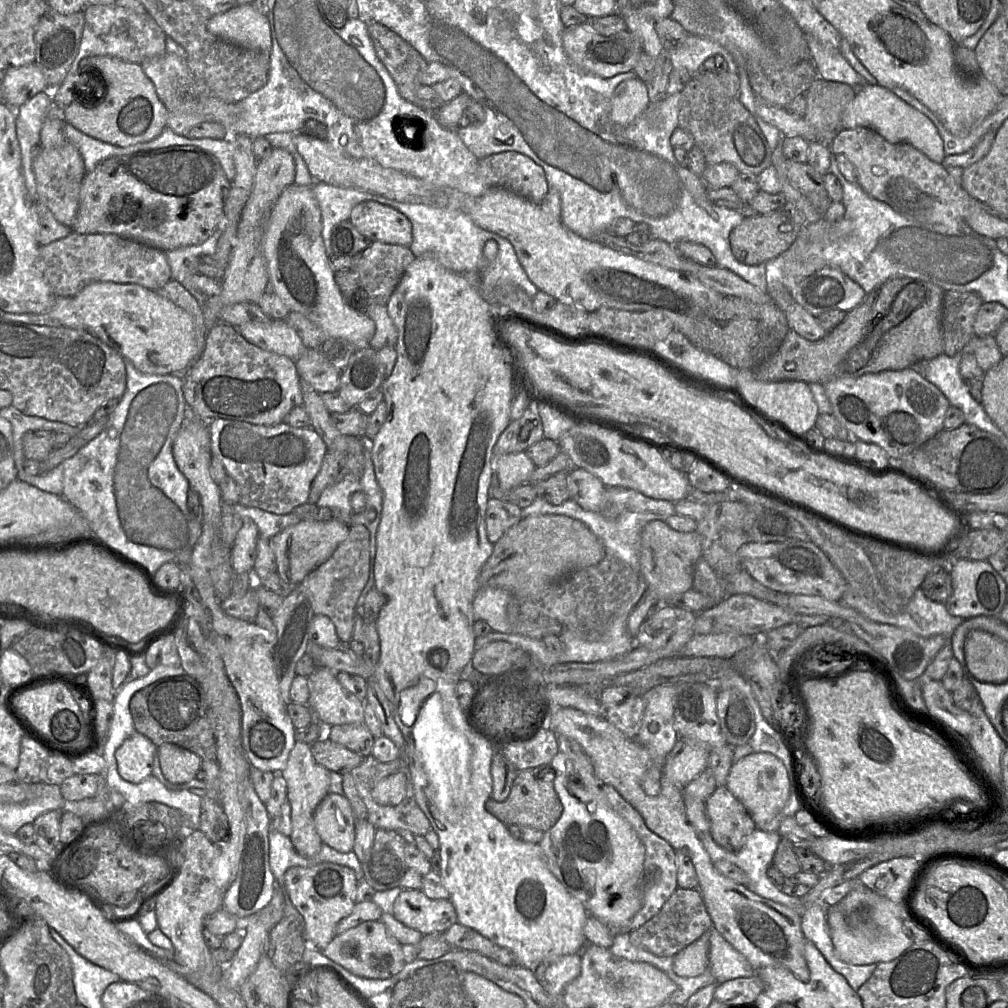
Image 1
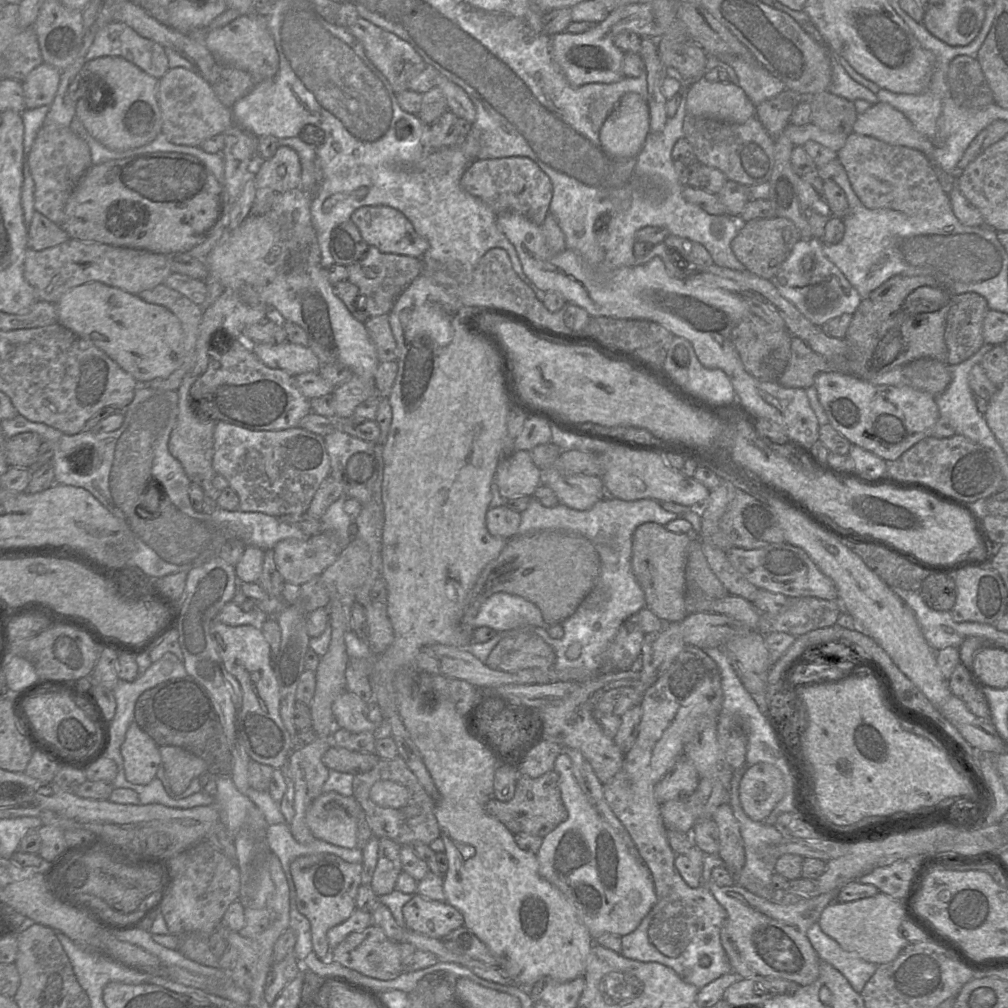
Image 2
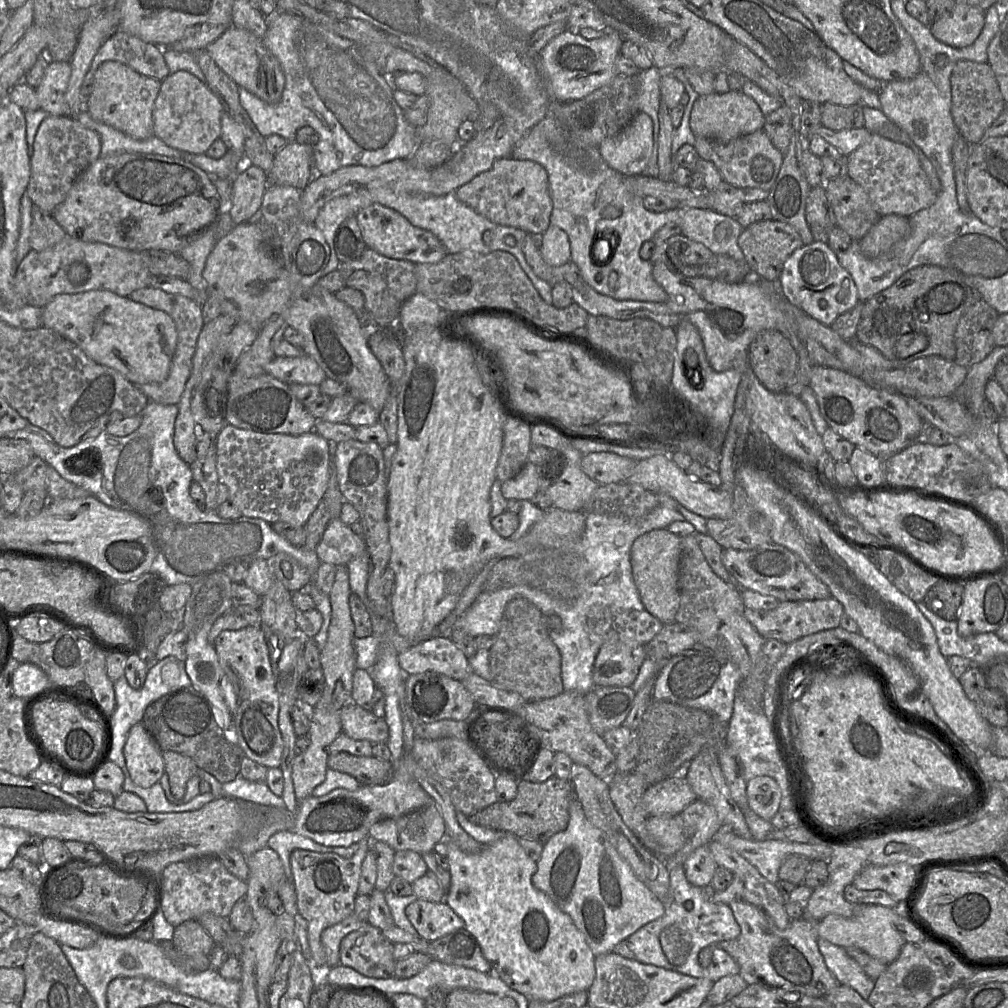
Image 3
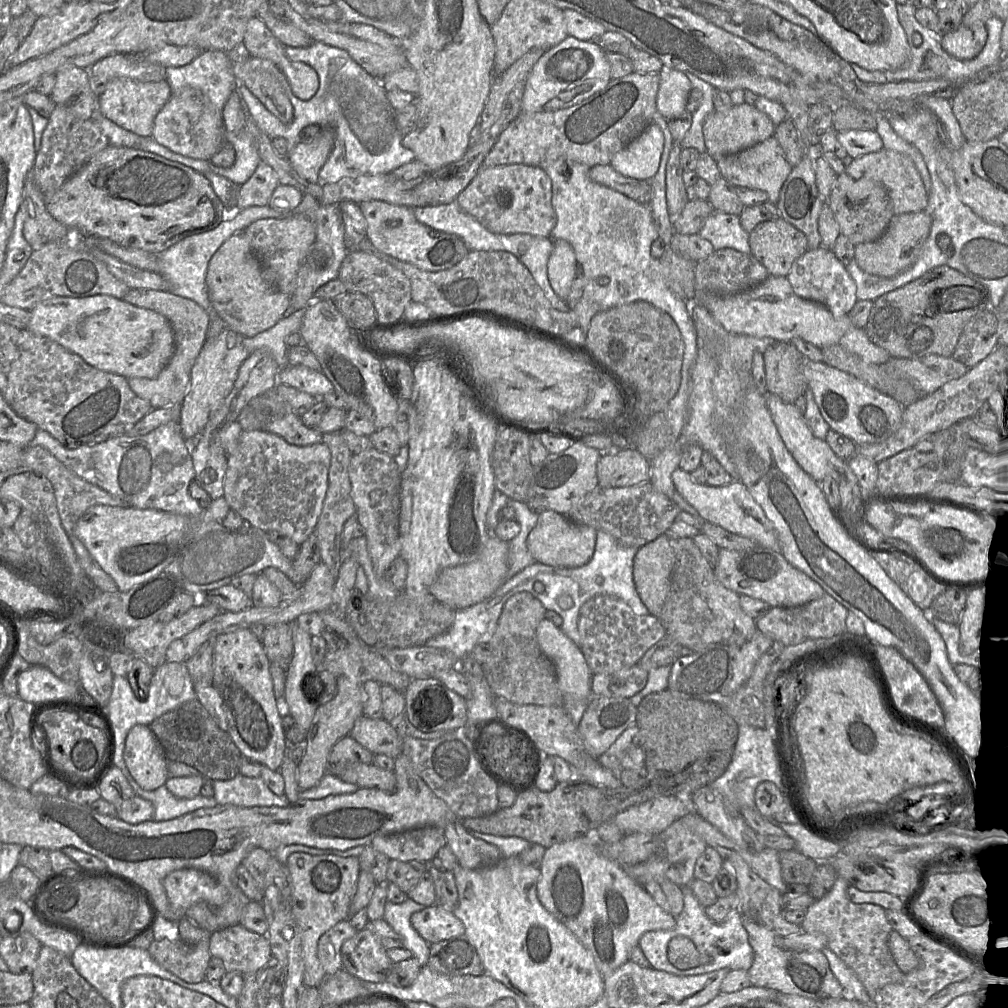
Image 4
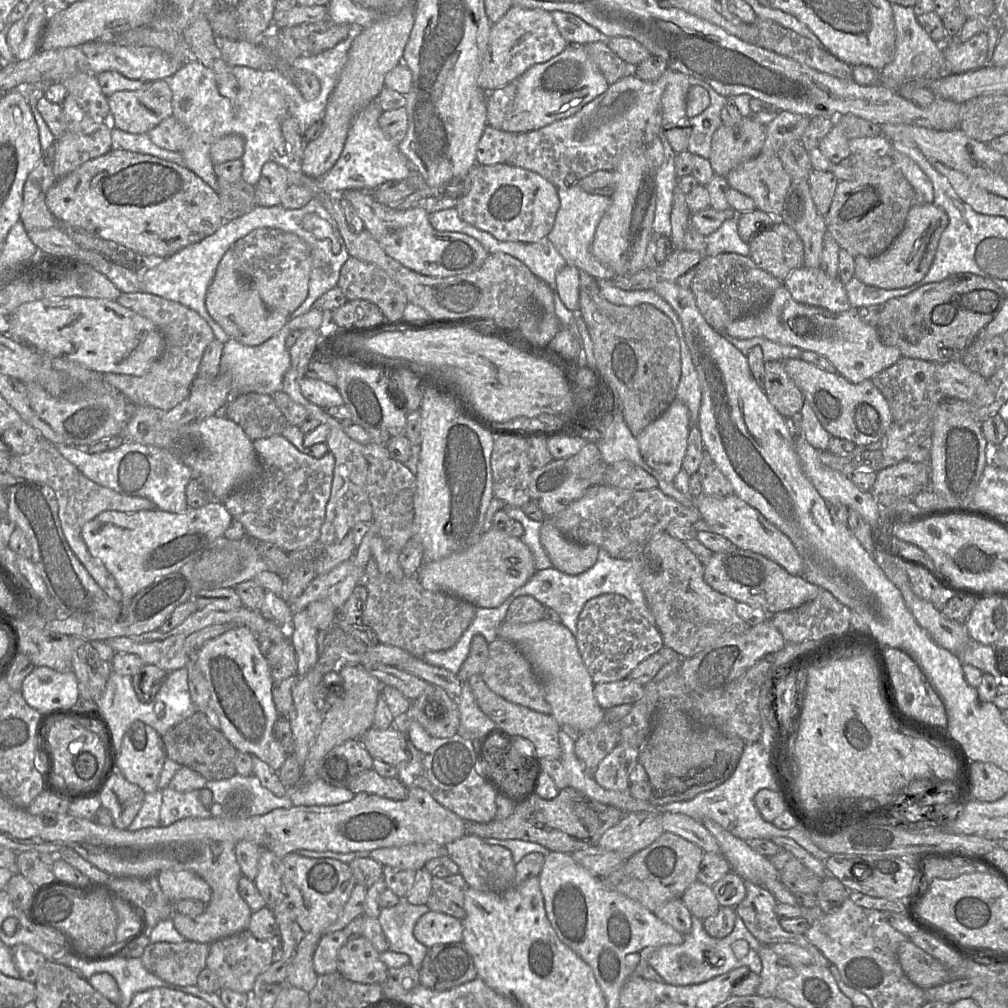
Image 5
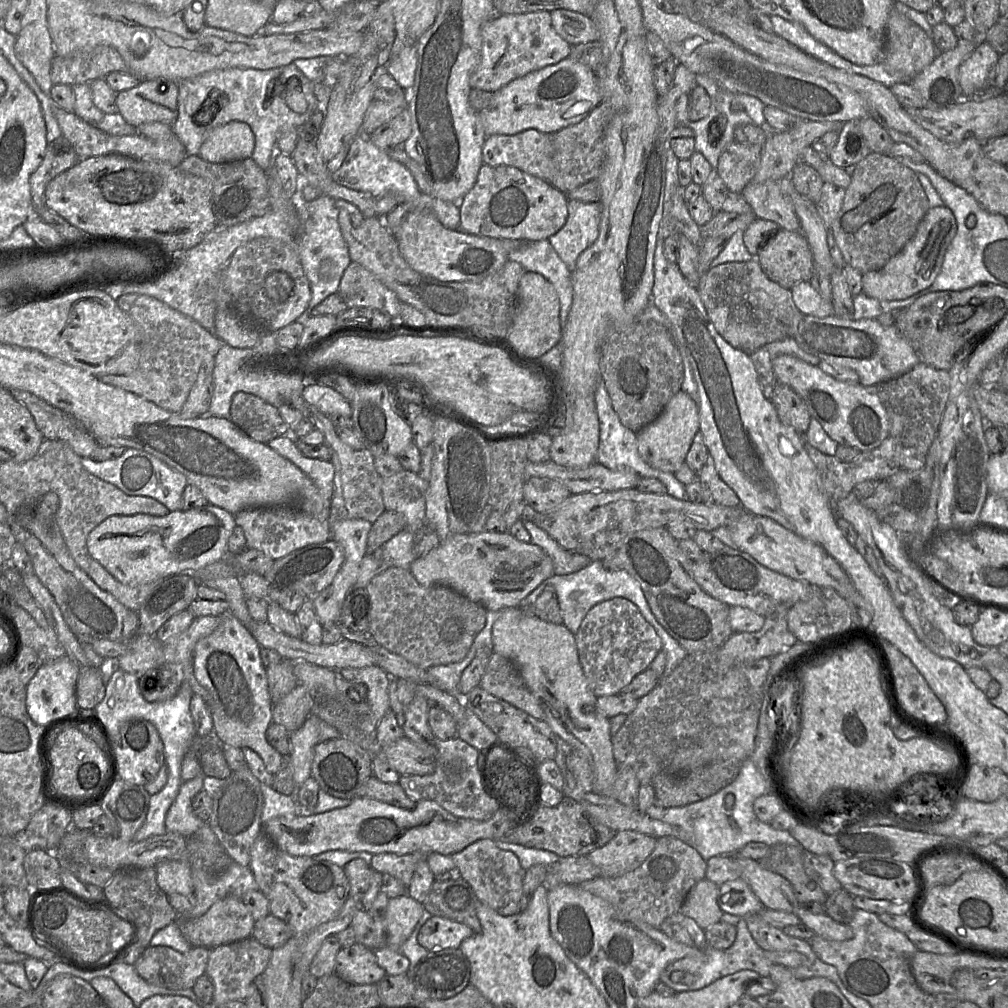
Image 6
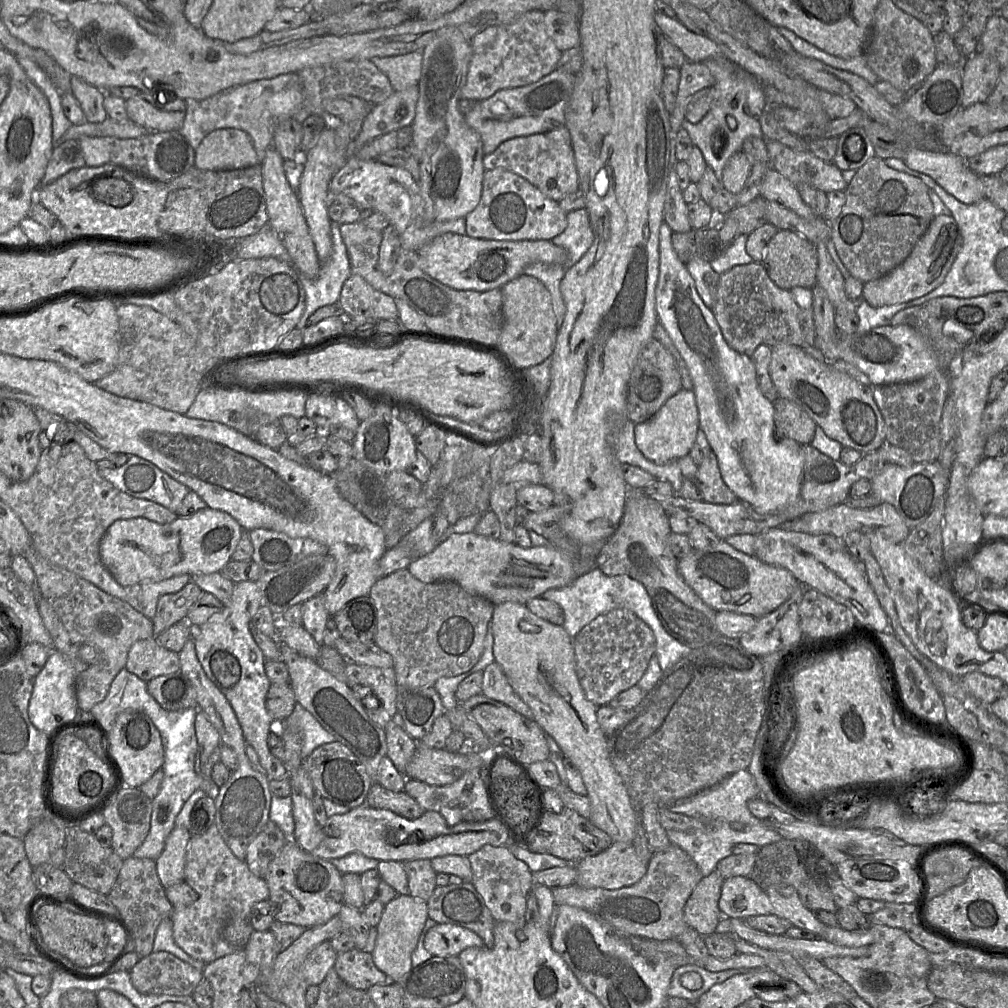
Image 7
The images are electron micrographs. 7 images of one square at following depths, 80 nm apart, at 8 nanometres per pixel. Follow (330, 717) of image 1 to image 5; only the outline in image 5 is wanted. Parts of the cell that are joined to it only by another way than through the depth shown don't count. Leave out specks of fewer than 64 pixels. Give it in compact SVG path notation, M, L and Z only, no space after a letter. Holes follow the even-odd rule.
M372 726L359 741L373 758L378 758L394 767L407 758L406 737L394 726L384 730Z

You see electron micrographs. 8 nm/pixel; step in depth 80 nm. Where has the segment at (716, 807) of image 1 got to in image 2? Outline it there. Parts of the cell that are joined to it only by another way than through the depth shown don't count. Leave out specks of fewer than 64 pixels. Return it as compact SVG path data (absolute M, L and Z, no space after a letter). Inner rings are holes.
M728 803L720 805L712 815L719 833L718 855L725 862L727 869L738 882L738 875L745 865L745 846L740 828Z

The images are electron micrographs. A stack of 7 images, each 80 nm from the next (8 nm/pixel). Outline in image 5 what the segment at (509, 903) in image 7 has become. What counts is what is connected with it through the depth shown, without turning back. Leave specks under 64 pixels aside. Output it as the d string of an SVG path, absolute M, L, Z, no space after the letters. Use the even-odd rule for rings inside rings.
M467 833L448 843L445 852L458 865L468 886L475 890L503 893L514 886L516 864L511 851L505 847L488 844L482 838Z

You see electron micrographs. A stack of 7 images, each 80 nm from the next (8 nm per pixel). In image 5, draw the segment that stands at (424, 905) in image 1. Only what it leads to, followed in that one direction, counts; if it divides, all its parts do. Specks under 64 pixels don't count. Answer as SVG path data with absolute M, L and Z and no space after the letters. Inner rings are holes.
M430 910L417 920L413 931L418 942L431 948L462 941L463 925L453 916Z

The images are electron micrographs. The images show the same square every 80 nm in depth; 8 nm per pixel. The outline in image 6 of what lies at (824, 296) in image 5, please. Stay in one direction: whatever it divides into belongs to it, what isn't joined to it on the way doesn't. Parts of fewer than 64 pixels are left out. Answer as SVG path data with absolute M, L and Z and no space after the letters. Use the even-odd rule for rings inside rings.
M810 281L797 283L790 291L796 307L803 315L824 318L834 314L832 301L824 300Z

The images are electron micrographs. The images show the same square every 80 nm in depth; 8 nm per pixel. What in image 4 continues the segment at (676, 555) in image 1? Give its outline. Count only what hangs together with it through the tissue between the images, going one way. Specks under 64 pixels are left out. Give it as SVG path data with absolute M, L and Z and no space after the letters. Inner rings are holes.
M667 534L637 549L633 561L633 579L643 604L651 615L659 617L670 588L675 553Z

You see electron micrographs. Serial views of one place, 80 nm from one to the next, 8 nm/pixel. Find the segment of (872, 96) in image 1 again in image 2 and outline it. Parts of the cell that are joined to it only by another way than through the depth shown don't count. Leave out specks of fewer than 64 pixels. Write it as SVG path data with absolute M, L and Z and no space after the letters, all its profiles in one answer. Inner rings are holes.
M879 101L859 114L853 132L916 149L931 160L931 142L914 128L903 113L887 103Z

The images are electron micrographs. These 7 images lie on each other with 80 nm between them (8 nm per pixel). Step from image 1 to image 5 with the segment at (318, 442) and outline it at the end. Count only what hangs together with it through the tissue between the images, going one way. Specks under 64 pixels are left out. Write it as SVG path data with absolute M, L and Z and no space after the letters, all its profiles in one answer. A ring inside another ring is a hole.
M282 435L254 440L253 446L260 465L258 476L251 484L234 491L223 501L232 520L242 524L247 536L269 542L286 553L318 543L331 494L335 463L333 454L328 451L323 457L314 458L300 452Z

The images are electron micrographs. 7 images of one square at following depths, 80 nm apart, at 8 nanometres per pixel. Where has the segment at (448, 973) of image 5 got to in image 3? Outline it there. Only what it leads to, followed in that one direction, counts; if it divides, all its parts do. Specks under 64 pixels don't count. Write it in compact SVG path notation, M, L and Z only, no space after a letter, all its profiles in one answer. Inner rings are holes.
M465 928L430 942L427 955L445 964L491 973L491 965L484 957L478 941Z

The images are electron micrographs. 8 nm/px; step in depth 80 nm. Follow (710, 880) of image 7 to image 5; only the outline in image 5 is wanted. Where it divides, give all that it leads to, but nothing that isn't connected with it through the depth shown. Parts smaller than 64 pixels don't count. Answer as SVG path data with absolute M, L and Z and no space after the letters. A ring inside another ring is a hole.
M698 880L687 887L681 899L690 914L701 920L715 915L720 908L712 887Z

